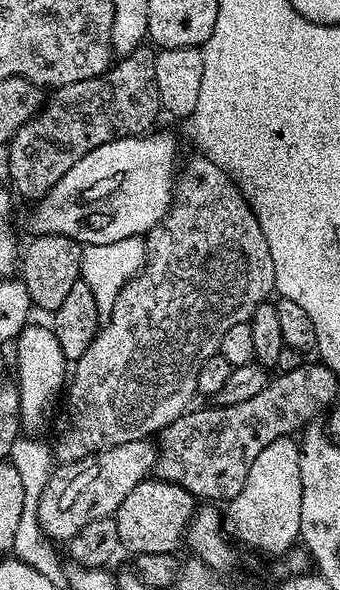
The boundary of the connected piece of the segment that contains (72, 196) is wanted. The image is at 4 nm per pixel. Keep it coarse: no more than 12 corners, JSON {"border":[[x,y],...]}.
{"border":[[170,135],[92,149],[33,204],[34,235],[141,236],[170,210]]}

